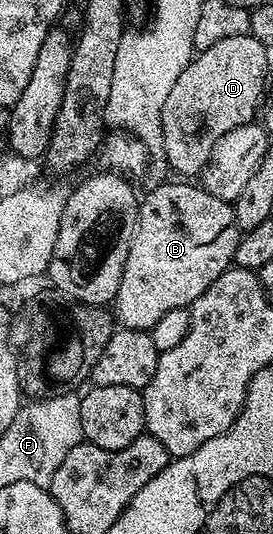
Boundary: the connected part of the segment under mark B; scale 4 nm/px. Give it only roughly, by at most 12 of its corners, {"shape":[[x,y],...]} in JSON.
{"shape":[[189,180],[140,199],[111,303],[127,330],[233,266],[232,202]]}

